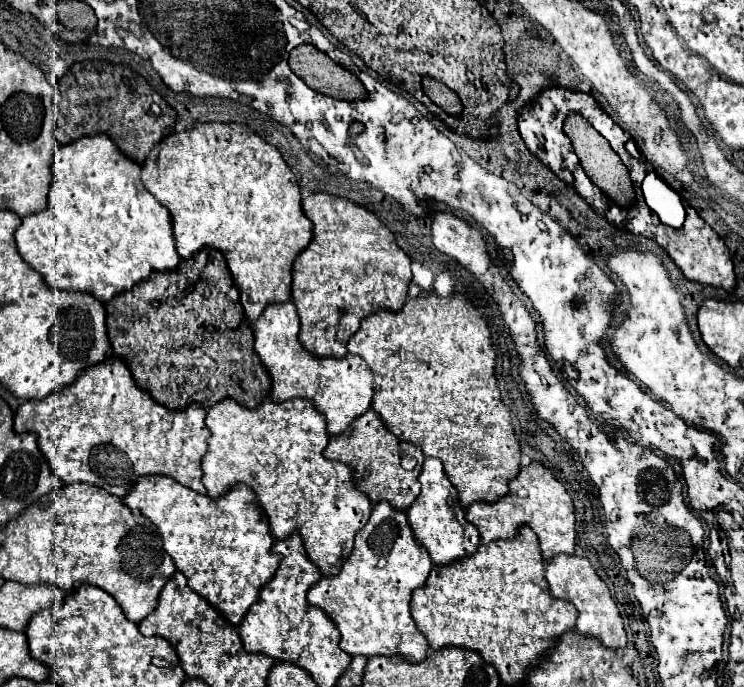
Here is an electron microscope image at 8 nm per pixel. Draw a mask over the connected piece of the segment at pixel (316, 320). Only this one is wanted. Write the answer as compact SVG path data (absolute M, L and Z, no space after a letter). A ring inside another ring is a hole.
M314 192L302 202L304 214L314 224L312 242L300 252L292 268L292 302L300 316L300 342L318 358L342 358L348 354L348 338L360 328L360 322L380 310L398 312L408 294L412 280L410 258L396 246L394 236L386 226L366 208L352 204L346 198Z

